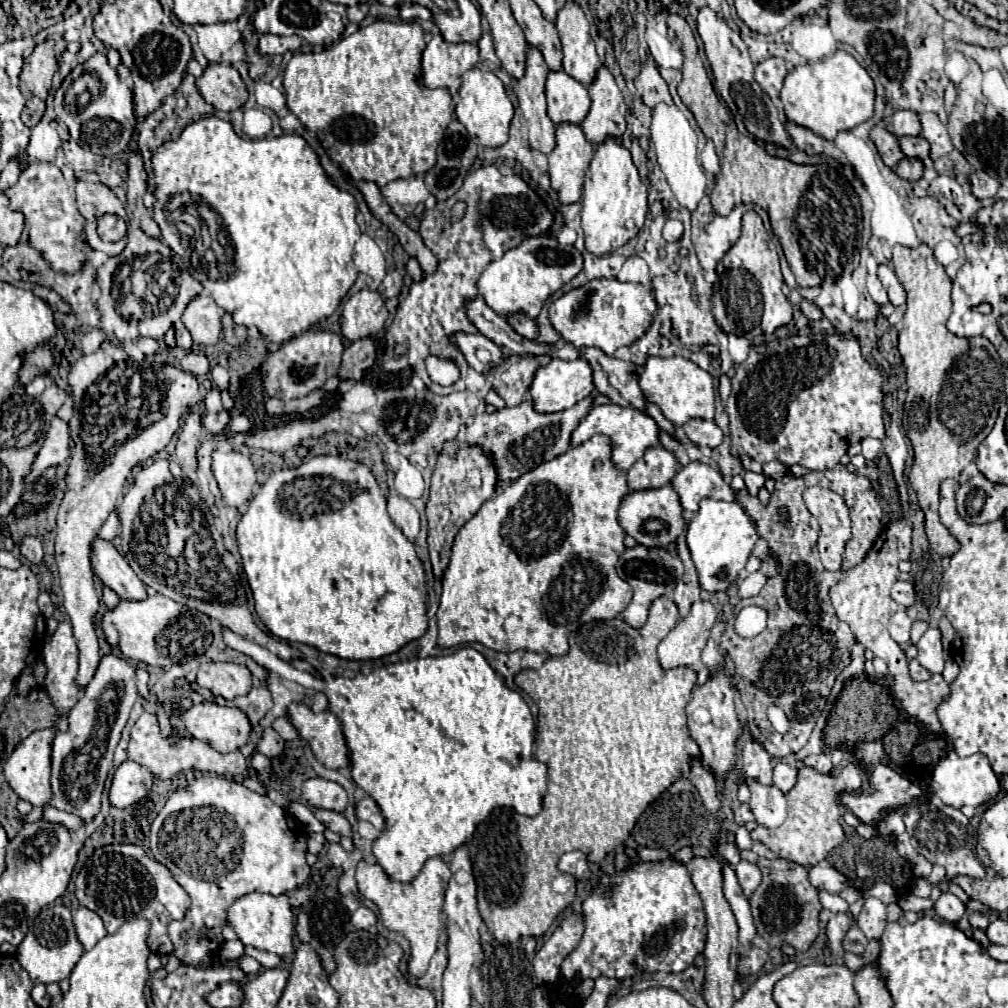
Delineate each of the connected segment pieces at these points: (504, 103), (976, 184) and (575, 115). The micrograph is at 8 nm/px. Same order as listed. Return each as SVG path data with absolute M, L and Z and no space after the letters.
M471 68L461 76L459 102L455 108L457 120L467 128L467 134L475 138L475 144L485 148L499 148L507 142L509 122L513 118L513 104L505 94L503 82L493 72L483 72L479 68Z
M985 172L971 174L971 192L975 198L979 198L979 200L995 198L997 188L999 188L999 182L995 182L989 174L985 174Z
M561 72L547 76L547 114L555 126L581 124L591 106L587 88Z

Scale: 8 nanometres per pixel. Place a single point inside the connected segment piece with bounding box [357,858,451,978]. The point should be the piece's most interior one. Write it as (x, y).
(413, 910)

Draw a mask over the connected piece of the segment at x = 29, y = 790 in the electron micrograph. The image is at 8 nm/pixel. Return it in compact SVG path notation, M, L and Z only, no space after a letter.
M55 728L47 730L37 730L31 736L27 736L11 754L11 758L5 764L5 778L13 792L33 804L33 806L45 806L51 800L51 784L49 784L49 774L51 774L51 738L55 736Z

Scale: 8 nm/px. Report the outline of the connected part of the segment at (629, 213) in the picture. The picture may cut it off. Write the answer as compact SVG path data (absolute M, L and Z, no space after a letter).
M615 138L599 144L585 176L581 200L581 228L585 232L585 250L595 256L605 256L627 244L645 224L647 218L647 188L639 178L629 150Z

